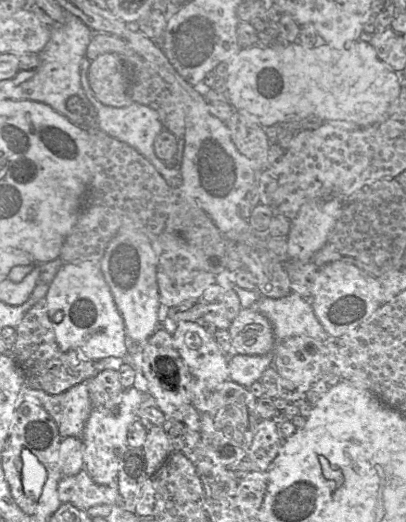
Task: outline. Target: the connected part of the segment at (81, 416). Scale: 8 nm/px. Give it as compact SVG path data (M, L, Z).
M88 382L55 396L25 386L21 400L41 406L55 422L61 438L74 437L82 441L85 424L93 410Z

